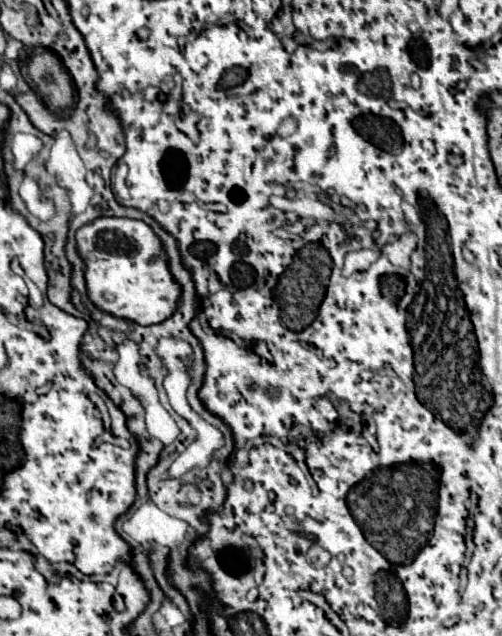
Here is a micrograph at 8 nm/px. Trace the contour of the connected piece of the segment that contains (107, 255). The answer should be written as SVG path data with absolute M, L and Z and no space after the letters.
M98 217L98 221L92 221L90 225L78 229L76 239L78 239L78 253L86 263L88 297L94 305L104 309L106 313L112 313L116 317L126 317L140 325L162 323L164 319L176 313L182 287L170 273L162 241L152 231L150 225L146 225L140 219L128 219L128 217Z

